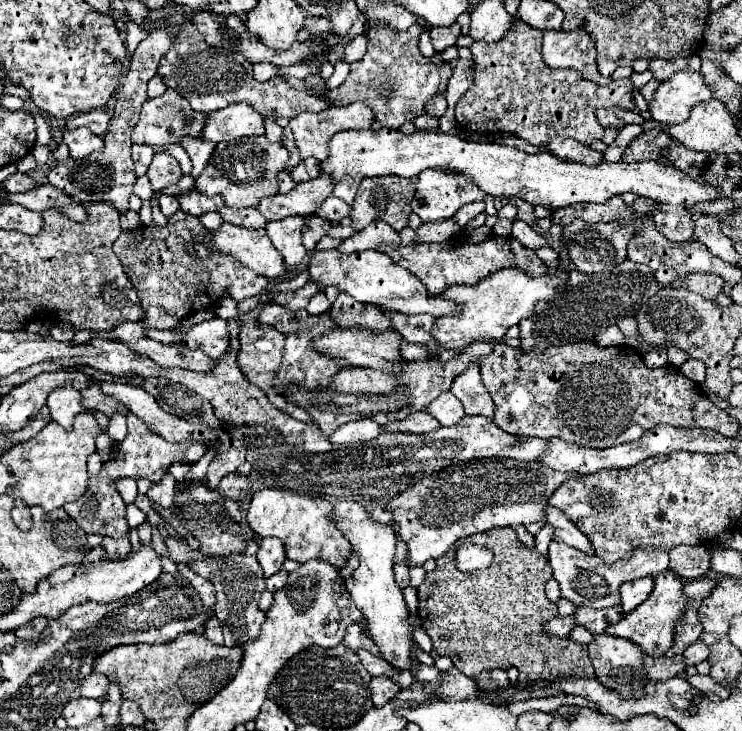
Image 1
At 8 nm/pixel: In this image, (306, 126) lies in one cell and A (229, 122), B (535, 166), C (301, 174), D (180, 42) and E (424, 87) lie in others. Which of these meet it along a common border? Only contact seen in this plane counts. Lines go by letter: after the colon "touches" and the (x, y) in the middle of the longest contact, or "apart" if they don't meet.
A: apart
B: touches (335, 134)
C: touches (312, 158)
D: touches (310, 111)
E: touches (365, 105)

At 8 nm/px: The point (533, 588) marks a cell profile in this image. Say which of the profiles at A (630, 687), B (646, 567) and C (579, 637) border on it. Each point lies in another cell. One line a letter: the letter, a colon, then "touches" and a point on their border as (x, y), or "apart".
A: touches (590, 660)
B: touches (550, 566)
C: touches (575, 641)

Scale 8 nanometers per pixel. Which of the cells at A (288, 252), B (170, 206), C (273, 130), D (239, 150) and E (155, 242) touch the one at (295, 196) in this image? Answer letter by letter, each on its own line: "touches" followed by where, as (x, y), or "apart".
A: touches (289, 215)
B: apart
C: apart
D: touches (266, 197)
E: apart

